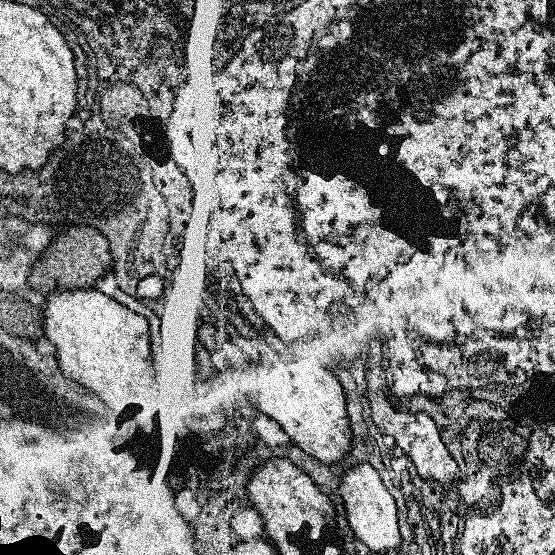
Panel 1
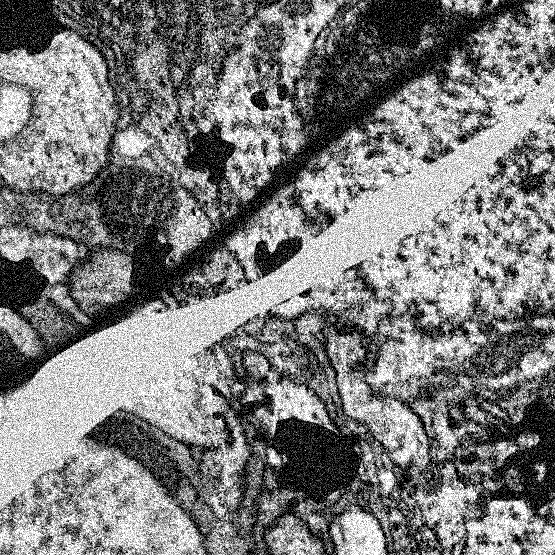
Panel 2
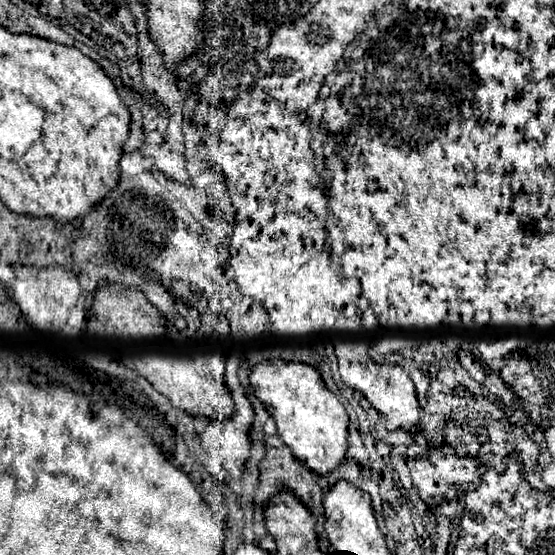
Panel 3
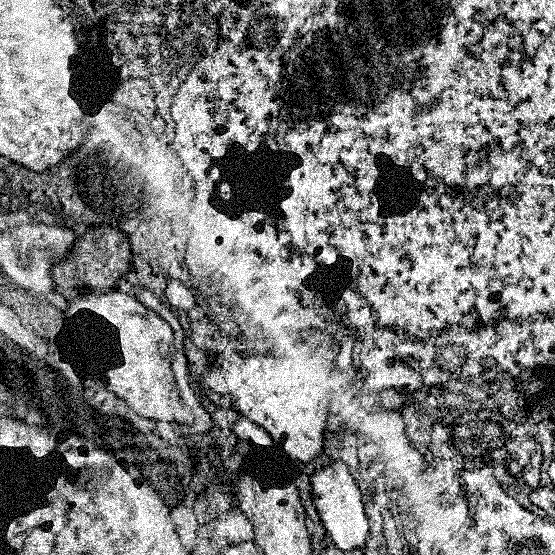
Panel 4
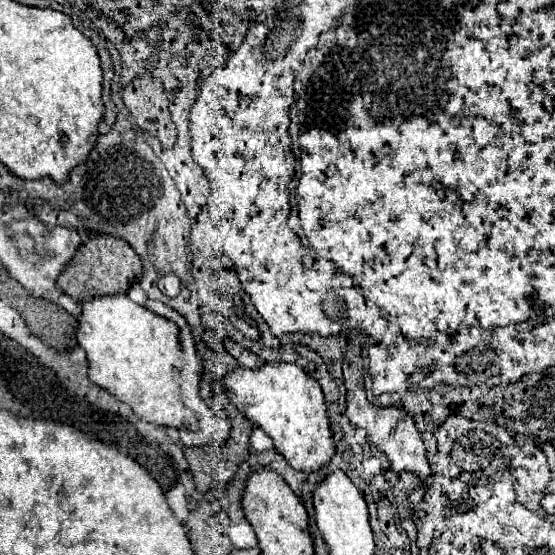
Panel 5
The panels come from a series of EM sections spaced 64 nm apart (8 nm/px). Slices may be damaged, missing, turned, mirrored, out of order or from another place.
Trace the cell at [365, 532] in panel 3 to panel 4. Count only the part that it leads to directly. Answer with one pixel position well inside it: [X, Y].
[337, 498]

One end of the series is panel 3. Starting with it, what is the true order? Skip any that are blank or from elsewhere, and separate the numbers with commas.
3, 2, 5, 1, 4

